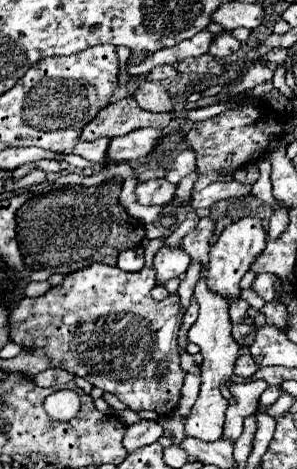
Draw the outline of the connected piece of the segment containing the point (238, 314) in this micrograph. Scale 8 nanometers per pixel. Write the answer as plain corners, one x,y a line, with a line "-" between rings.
237,299
235,303
231,303
231,307
229,307
231,321
233,321
233,323
243,323
243,319
249,317
249,315
247,315
247,309
249,309
249,305
247,305
243,299

